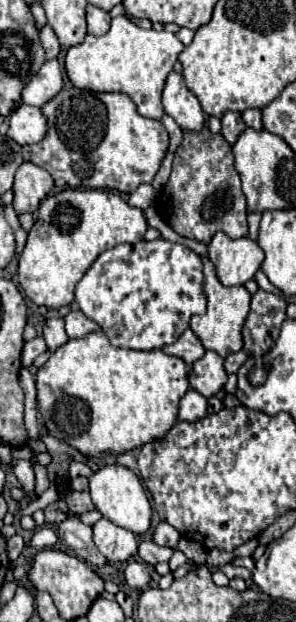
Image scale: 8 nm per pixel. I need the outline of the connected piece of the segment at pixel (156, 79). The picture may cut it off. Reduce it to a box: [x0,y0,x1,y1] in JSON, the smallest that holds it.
[65,16,183,120]

